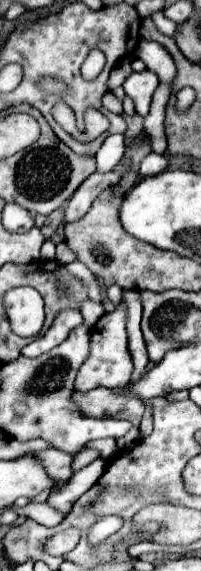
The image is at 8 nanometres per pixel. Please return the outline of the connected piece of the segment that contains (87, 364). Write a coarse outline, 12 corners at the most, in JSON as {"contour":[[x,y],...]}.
{"contour":[[127,306],[91,328],[91,356],[75,390],[123,388],[133,362]]}

